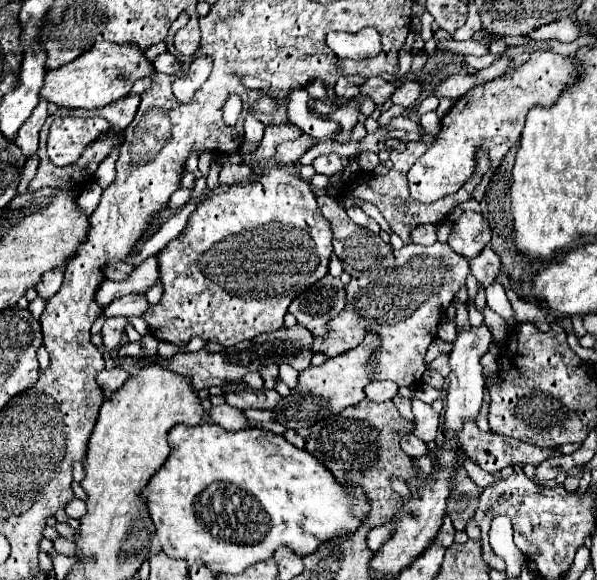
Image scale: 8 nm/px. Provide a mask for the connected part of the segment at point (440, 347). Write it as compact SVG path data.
M435 339L433 343L431 343L431 347L429 347L429 353L427 353L427 367L431 367L431 361L435 359L435 357L439 357L441 353L449 353L451 351L451 343L447 343L447 341L443 341L443 339Z

